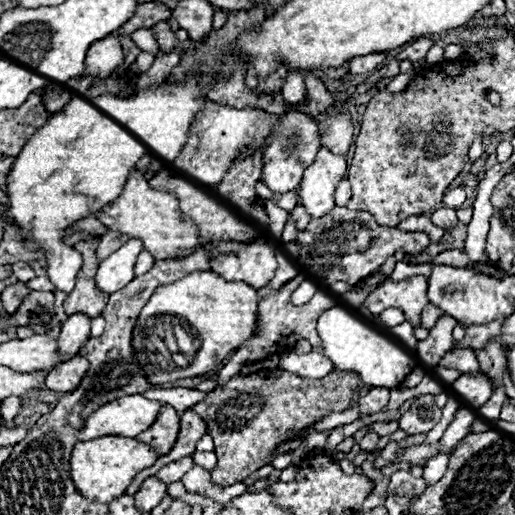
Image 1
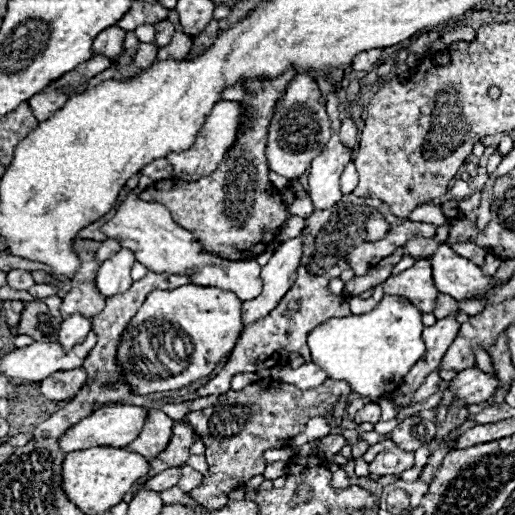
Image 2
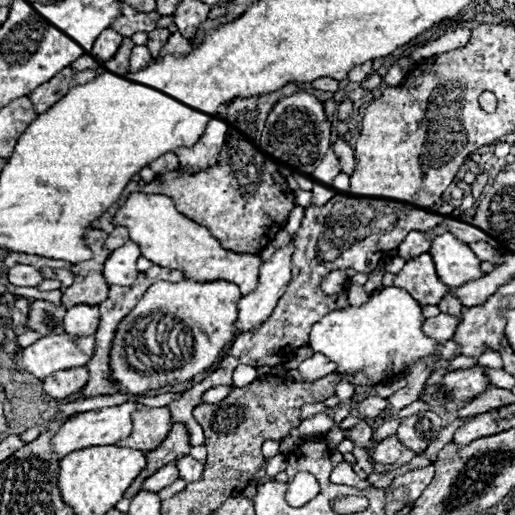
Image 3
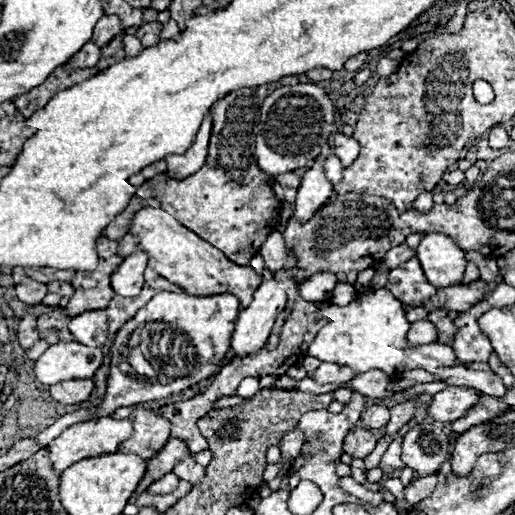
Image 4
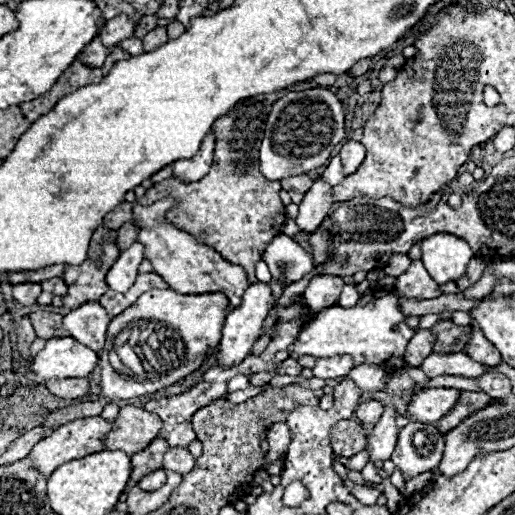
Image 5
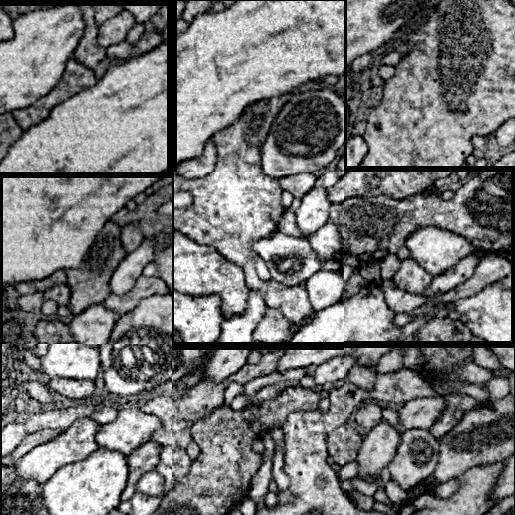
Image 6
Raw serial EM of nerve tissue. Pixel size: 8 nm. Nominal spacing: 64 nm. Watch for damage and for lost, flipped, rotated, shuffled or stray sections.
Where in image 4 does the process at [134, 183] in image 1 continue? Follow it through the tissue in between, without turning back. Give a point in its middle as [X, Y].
[177, 255]

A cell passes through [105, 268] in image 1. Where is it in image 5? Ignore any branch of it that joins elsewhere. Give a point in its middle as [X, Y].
[121, 278]

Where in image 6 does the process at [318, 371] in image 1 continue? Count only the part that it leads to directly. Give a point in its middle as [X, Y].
[338, 370]

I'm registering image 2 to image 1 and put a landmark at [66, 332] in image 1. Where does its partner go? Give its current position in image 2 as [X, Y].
[62, 338]

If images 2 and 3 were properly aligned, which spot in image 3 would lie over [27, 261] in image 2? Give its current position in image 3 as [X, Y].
[30, 254]

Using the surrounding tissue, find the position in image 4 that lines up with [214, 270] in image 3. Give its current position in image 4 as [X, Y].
[217, 282]

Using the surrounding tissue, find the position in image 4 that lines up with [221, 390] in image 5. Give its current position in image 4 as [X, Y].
[228, 394]

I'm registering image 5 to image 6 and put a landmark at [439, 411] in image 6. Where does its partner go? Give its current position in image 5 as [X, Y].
[441, 407]

